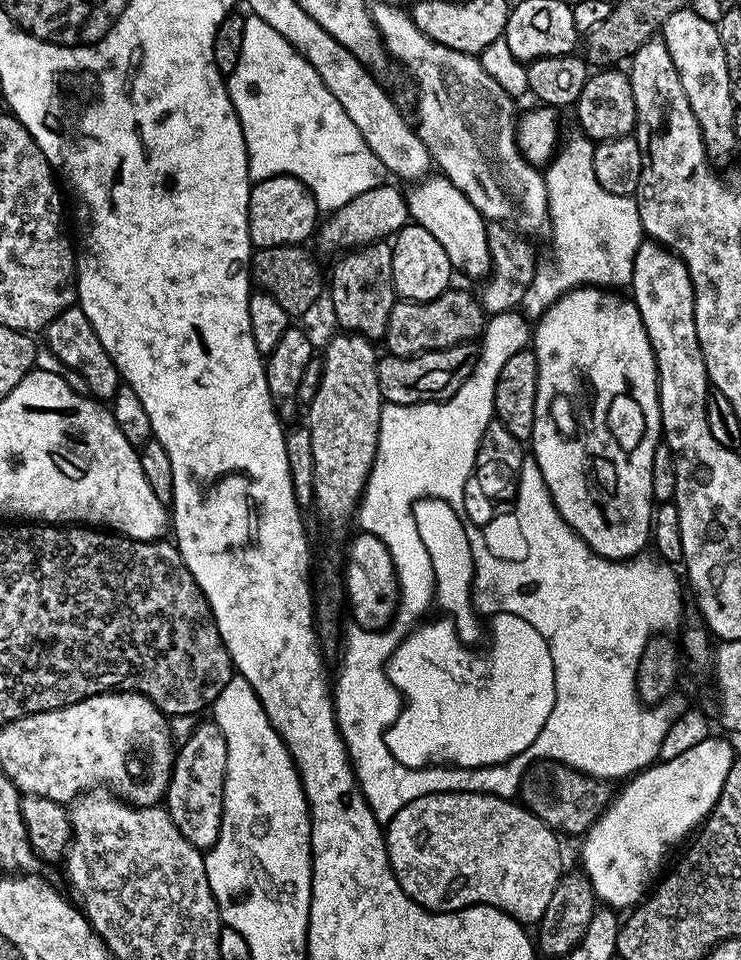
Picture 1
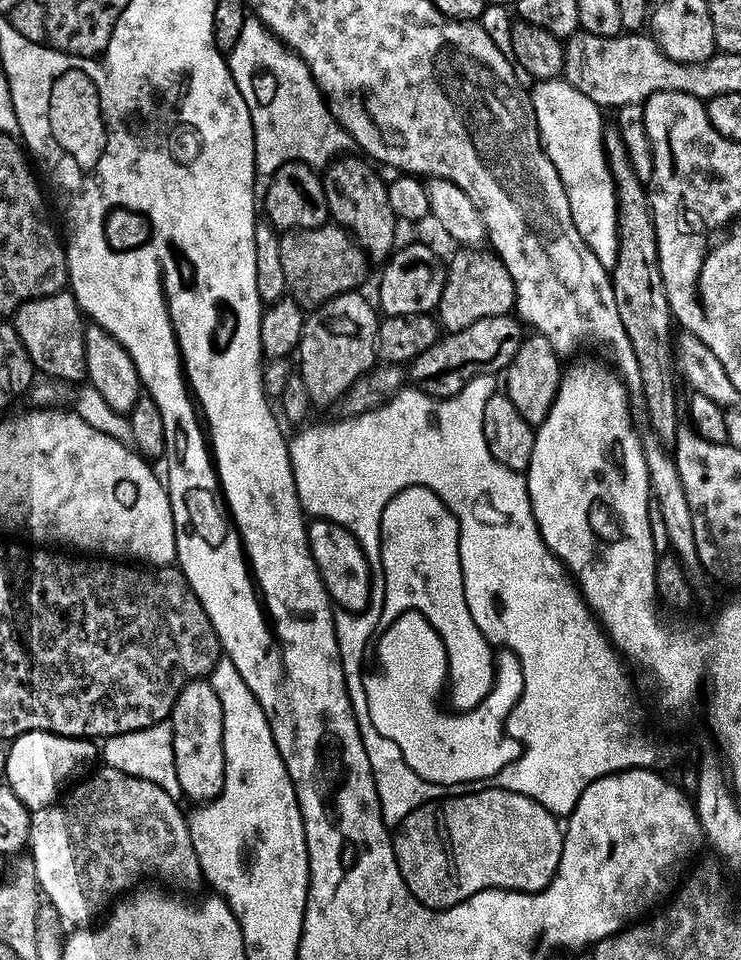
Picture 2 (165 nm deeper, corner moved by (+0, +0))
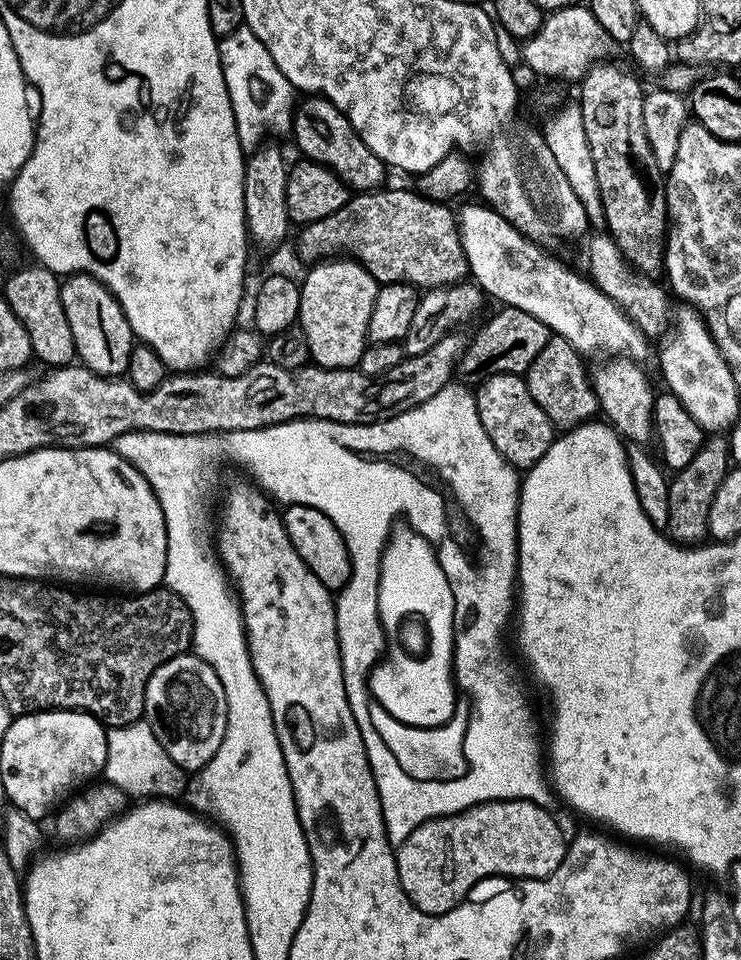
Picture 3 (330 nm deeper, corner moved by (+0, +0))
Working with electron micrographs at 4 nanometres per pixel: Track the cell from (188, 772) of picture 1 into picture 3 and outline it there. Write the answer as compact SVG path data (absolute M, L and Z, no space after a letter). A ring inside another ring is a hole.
M185 654L170 658L154 674L150 674L150 682L146 682L144 695L143 719L153 728L162 749L188 774L199 773L206 767L210 758L218 754L218 746L222 746L222 738L226 734L228 725L228 711L226 710L226 690L222 690L222 682L218 682L218 674L212 665L195 654Z

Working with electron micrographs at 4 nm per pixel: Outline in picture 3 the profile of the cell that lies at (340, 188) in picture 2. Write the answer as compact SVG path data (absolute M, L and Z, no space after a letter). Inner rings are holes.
M308 94L297 103L290 136L296 139L301 157L329 168L349 190L362 193L379 189L385 183L386 165L380 161L378 154L374 154L374 150L370 150L370 146L366 146L366 142L362 142L358 130L350 126L346 114L342 114L342 110L338 110L338 106L324 96Z

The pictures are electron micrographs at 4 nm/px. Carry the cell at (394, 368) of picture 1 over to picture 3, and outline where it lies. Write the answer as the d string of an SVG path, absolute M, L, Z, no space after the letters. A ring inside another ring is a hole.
M507 306L499 309L480 329L476 332L473 340L467 341L464 354L458 365L459 375L476 376L497 376L503 372L515 372L517 374L527 373L530 362L538 358L542 346L546 346L550 335L548 327L534 314L526 314L526 310L509 308Z

